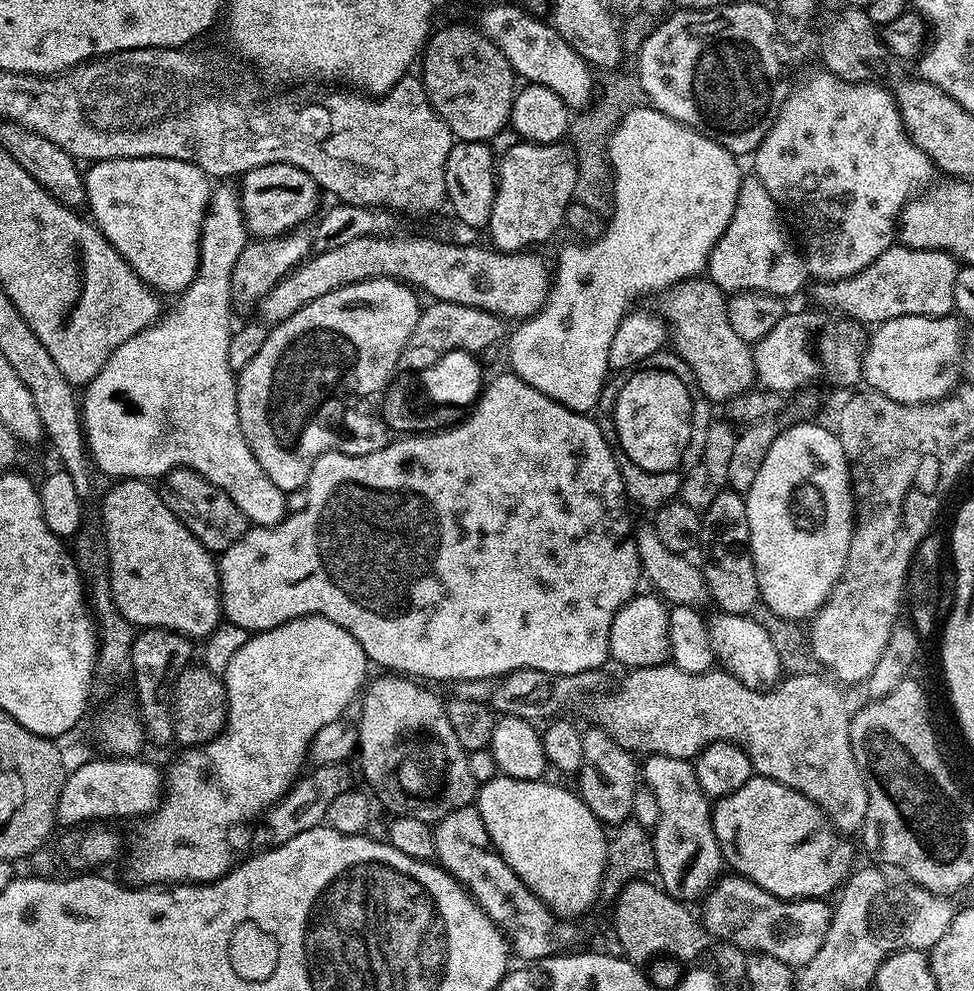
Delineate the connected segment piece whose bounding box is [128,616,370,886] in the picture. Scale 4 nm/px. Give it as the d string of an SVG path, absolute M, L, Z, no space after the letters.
M303 616L297 620L286 622L280 628L271 628L265 632L257 632L249 635L248 640L240 649L238 647L231 653L222 675L226 698L228 699L228 721L224 723L224 731L209 742L198 744L194 748L184 748L181 756L166 768L164 781L164 794L160 804L154 812L148 813L139 821L136 828L136 837L132 840L132 854L128 858L128 872L133 876L135 883L140 886L171 886L174 884L213 884L228 872L233 871L234 859L232 860L232 844L228 841L228 835L232 828L252 820L255 816L263 817L269 808L273 808L283 796L292 789L292 785L300 779L304 760L309 759L312 741L315 740L318 730L322 726L330 726L330 722L341 719L345 715L347 707L352 699L361 695L366 681L369 679L368 668L370 661L367 654L358 646L358 640L354 634L342 630L334 622L330 622L321 616Z

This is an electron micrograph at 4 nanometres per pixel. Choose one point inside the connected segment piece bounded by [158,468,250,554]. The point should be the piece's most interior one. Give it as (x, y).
(209, 514)

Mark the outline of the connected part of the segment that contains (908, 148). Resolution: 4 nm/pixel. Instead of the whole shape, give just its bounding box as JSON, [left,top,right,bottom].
[751,71,934,282]

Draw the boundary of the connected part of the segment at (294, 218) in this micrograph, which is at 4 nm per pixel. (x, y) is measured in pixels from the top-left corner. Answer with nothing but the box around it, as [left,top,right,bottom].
[238,166,322,240]

